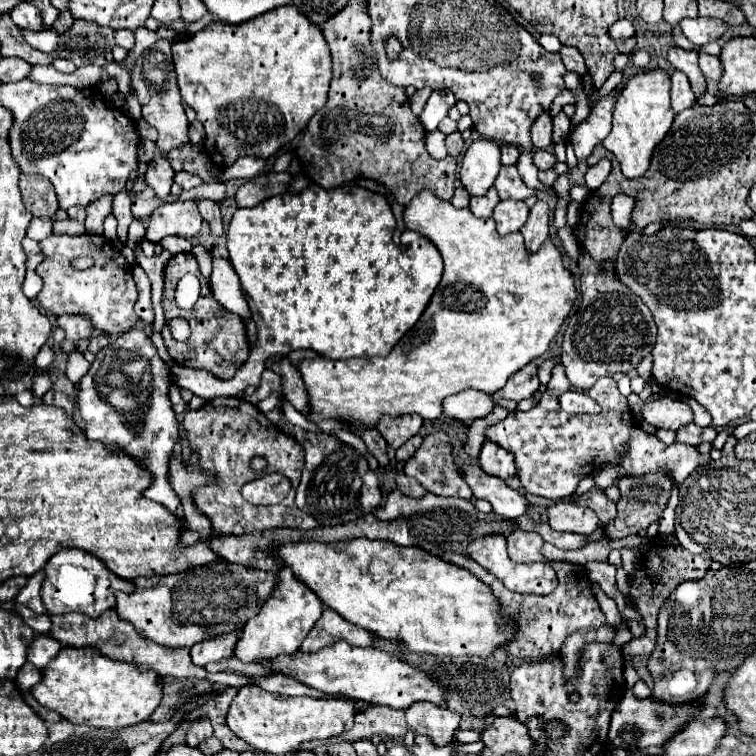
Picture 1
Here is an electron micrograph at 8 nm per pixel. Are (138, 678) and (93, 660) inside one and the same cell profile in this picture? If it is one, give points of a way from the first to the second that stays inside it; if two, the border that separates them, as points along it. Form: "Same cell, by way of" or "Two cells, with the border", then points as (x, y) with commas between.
Same cell, by way of (117, 668)

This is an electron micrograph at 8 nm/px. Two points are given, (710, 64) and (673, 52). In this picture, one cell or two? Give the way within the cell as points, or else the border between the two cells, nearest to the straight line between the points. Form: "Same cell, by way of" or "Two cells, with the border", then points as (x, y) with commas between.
Two cells, with the border (699, 54), (700, 69), (701, 72), (705, 75), (705, 80), (707, 80), (707, 86), (709, 88)

